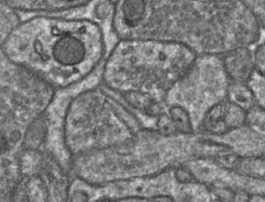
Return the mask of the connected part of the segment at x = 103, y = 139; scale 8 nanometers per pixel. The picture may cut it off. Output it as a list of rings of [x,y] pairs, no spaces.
[[[99,89],[87,91],[70,104],[65,120],[65,142],[75,156],[129,141],[142,129],[136,117]]]

